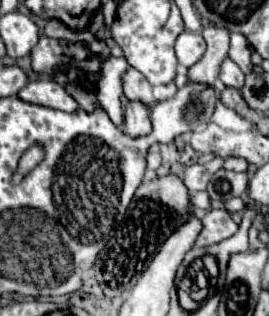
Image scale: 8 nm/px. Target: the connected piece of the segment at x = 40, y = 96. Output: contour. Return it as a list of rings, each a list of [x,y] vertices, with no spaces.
[[[52,80],[28,82],[24,90],[20,90],[18,98],[28,104],[46,106],[46,108],[54,108],[62,112],[74,112],[78,108],[76,100],[60,84],[52,84]]]

